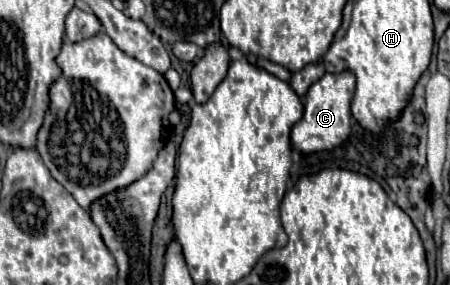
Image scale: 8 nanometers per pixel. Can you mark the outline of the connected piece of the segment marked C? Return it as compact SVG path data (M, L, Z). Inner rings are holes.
M348 71L340 75L326 73L322 79L318 79L304 97L302 119L292 127L292 133L290 133L292 147L302 155L316 153L316 151L330 151L334 147L340 147L350 135L350 119L352 119L350 103L352 103L354 91L356 91L356 79Z

